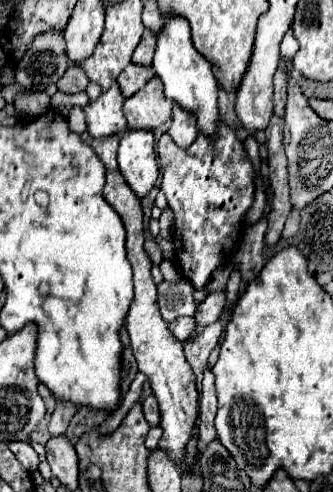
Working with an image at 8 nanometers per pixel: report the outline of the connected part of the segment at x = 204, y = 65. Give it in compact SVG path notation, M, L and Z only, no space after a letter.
M173 16L167 18L163 24L163 30L157 40L157 52L153 60L153 68L157 76L165 84L165 96L177 102L185 112L193 114L197 118L197 128L203 136L215 138L217 136L217 126L221 122L219 118L219 108L217 108L217 80L213 76L211 64L195 50L191 42L191 28L185 18Z

